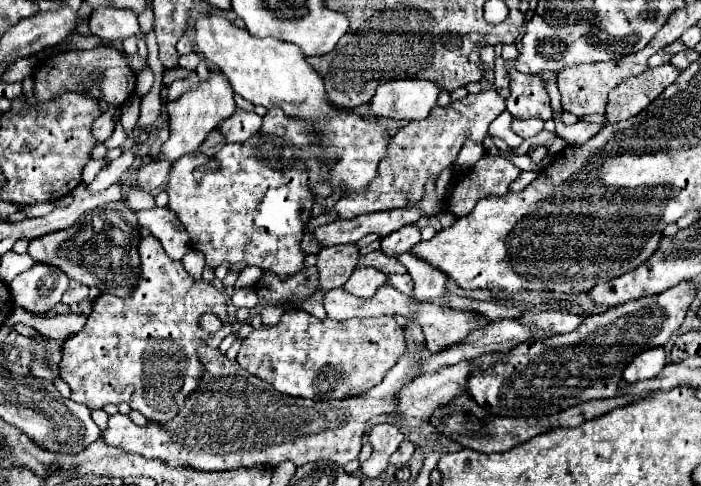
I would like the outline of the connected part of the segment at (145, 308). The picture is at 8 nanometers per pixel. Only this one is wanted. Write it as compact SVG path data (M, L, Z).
M148 236L148 238L142 238L140 240L140 260L142 260L142 278L140 278L140 284L136 286L136 292L132 292L132 296L128 298L116 298L112 294L100 294L96 300L94 300L94 310L86 322L86 326L82 328L82 332L70 336L66 342L64 342L64 364L62 364L62 380L68 382L68 386L72 388L72 400L78 402L78 404L84 404L88 406L90 410L98 410L98 408L104 408L108 402L112 404L118 404L118 402L126 402L130 404L132 410L138 410L146 420L150 422L160 422L160 424L166 424L168 420L172 420L172 416L178 414L178 408L182 408L186 396L190 396L198 382L200 382L200 376L202 376L202 362L198 360L198 346L200 342L206 342L206 344L214 344L212 348L218 348L218 344L232 332L232 324L222 320L222 328L216 332L216 334L208 334L204 332L200 326L198 326L198 318L200 314L204 312L226 312L226 296L216 290L212 284L206 284L204 280L192 280L192 276L188 276L188 272L184 270L182 262L174 262L166 256L166 252L160 248L160 242L154 238L154 236Z

